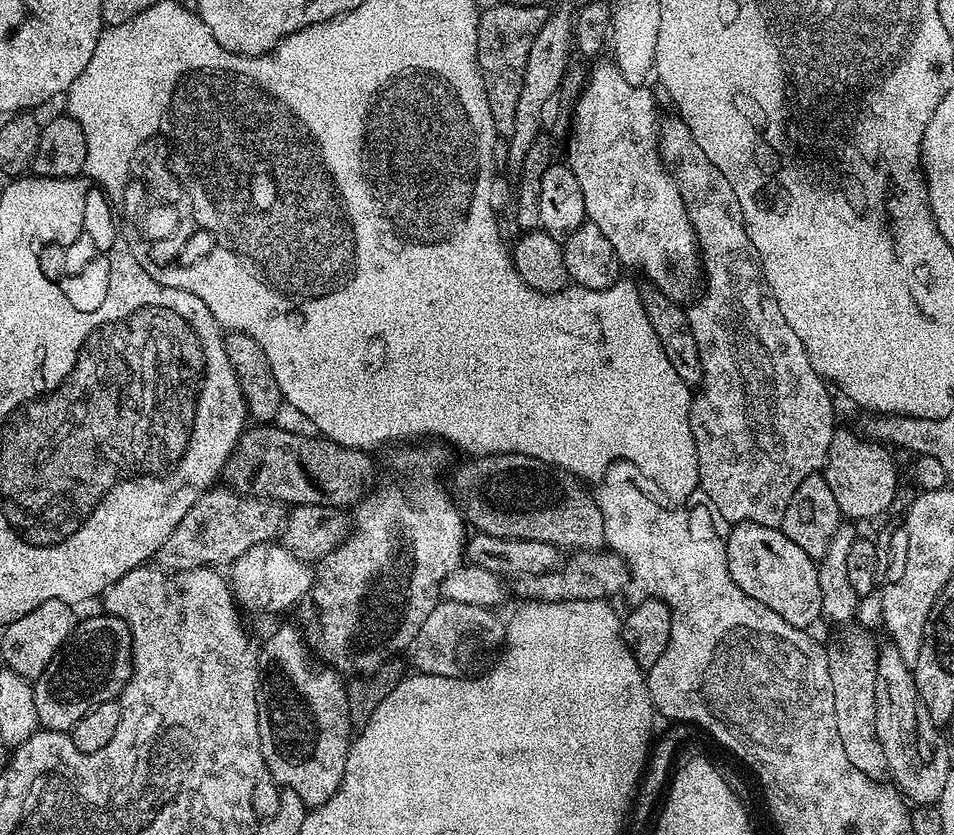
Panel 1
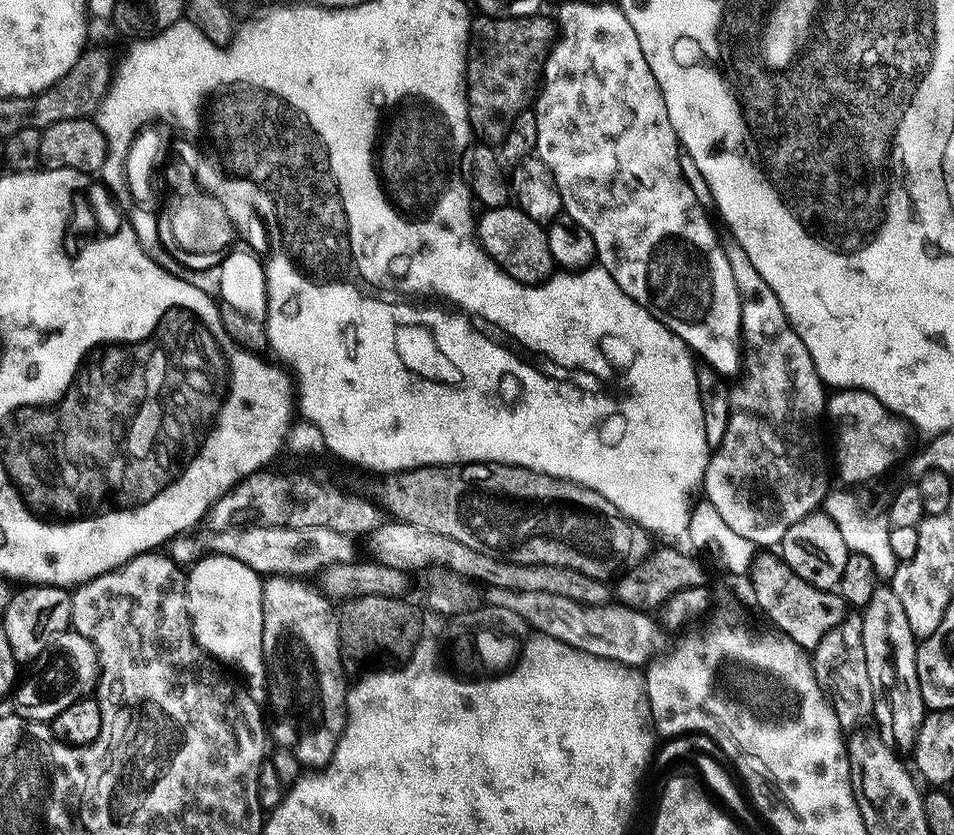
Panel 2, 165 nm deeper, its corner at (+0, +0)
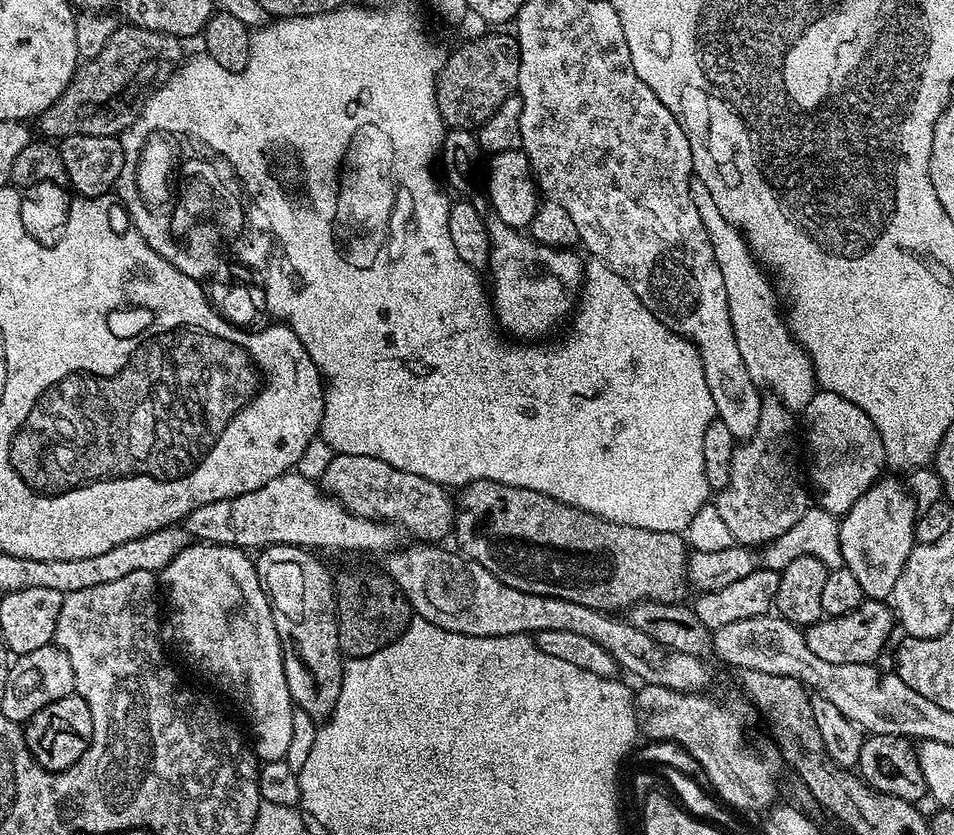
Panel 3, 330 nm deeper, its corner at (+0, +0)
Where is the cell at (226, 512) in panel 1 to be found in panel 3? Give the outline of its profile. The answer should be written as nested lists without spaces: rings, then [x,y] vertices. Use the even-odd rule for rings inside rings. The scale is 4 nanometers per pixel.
[[[366,454],[333,455],[319,483],[348,512],[367,520],[404,527],[421,541],[440,542],[447,532],[449,535],[453,531],[457,505],[453,497],[452,500],[448,497],[449,489],[438,482],[430,482],[430,478],[422,478],[422,474],[398,470],[398,466],[382,462],[382,458],[370,458]]]

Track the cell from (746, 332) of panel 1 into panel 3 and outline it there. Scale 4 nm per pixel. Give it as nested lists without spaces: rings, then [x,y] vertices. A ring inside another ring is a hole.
[[[769,399],[761,403],[758,430],[754,430],[748,440],[737,443],[734,462],[730,462],[730,482],[714,497],[718,514],[726,522],[735,543],[745,546],[765,546],[778,539],[810,506],[809,489],[792,457],[792,447],[798,444],[797,417],[778,399]]]

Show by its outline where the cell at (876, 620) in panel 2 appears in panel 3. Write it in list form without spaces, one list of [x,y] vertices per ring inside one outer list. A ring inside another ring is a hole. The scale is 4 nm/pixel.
[[[881,478],[872,484],[860,498],[850,506],[850,510],[839,521],[841,558],[843,567],[858,578],[858,586],[862,586],[865,597],[870,600],[887,601],[894,590],[894,582],[898,582],[898,574],[902,574],[902,566],[906,566],[906,558],[912,553],[916,534],[916,518],[918,511],[912,495],[903,483]]]

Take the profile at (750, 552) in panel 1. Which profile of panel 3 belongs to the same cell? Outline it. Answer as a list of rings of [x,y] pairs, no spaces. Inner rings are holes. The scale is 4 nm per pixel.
[[[865,598],[857,608],[850,610],[850,614],[829,616],[808,625],[803,629],[804,641],[813,654],[818,654],[818,658],[826,662],[870,664],[879,661],[880,651],[888,644],[892,624],[894,628],[894,612],[885,601]]]

